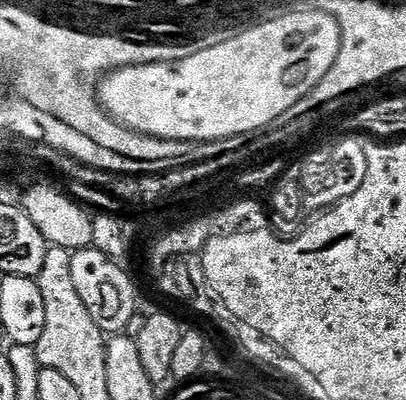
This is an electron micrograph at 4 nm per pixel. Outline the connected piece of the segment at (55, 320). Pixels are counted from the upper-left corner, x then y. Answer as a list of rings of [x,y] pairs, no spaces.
[[[49,246],[42,273],[35,278],[36,284],[42,289],[42,299],[46,301],[46,329],[42,329],[42,337],[36,342],[34,350],[41,367],[58,369],[58,373],[73,377],[103,377],[108,348],[106,336],[98,325],[94,325],[90,309],[86,309],[86,305],[82,305],[82,297],[78,297],[71,265],[71,250]]]

